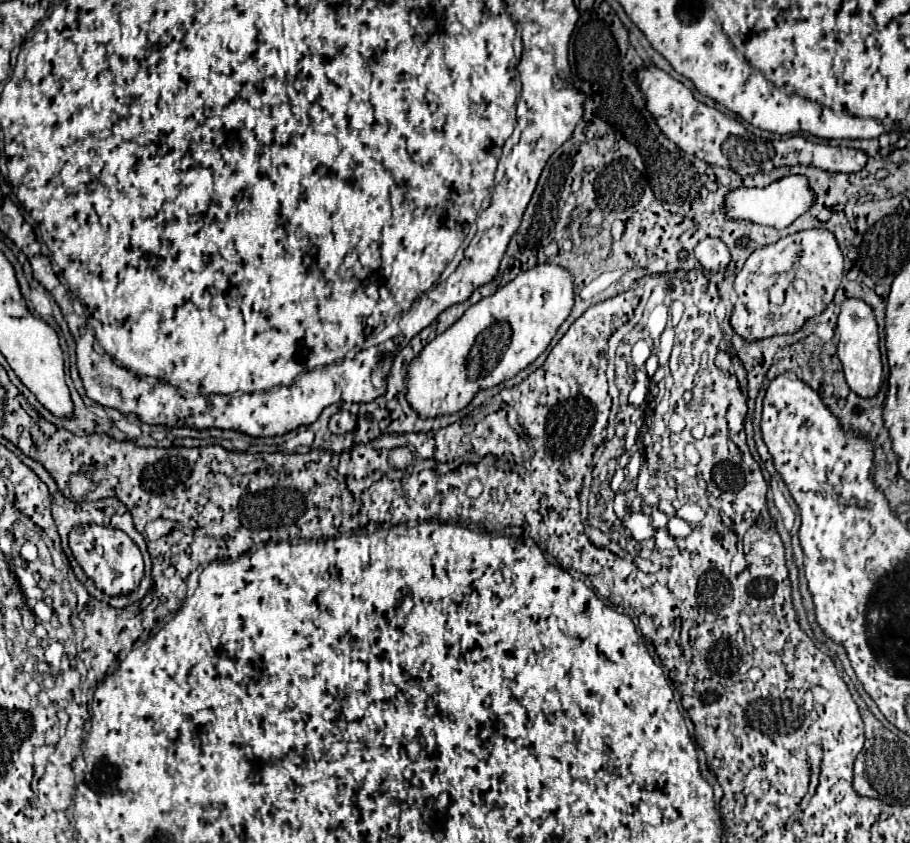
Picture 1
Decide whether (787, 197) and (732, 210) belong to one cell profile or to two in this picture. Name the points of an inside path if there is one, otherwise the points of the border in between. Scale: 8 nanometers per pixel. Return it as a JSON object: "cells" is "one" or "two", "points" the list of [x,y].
{"cells":"one","points":[[760,205]]}

